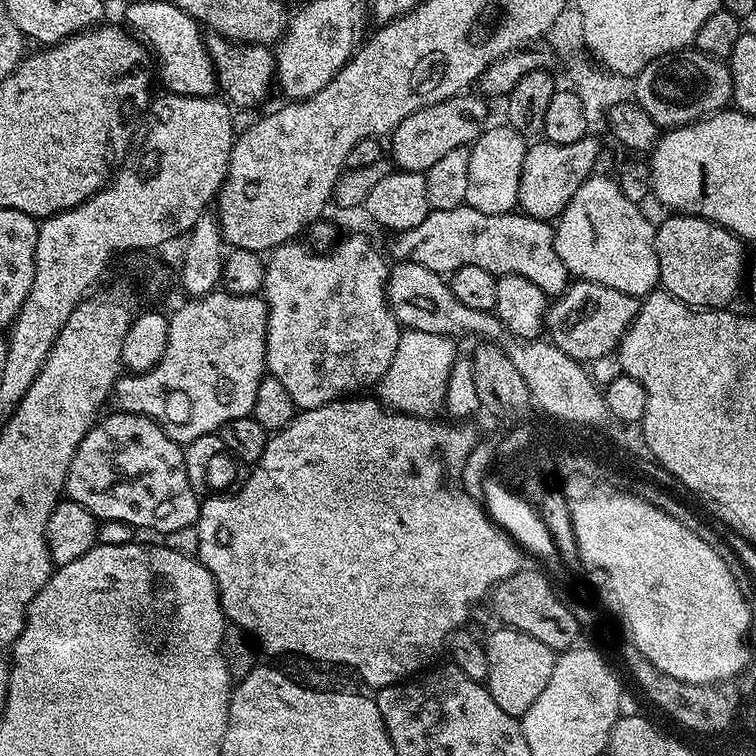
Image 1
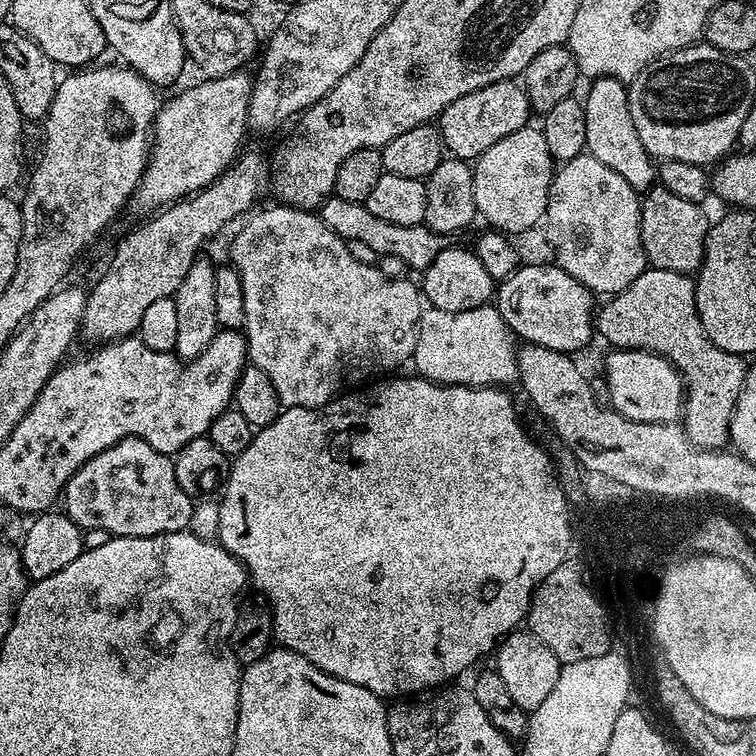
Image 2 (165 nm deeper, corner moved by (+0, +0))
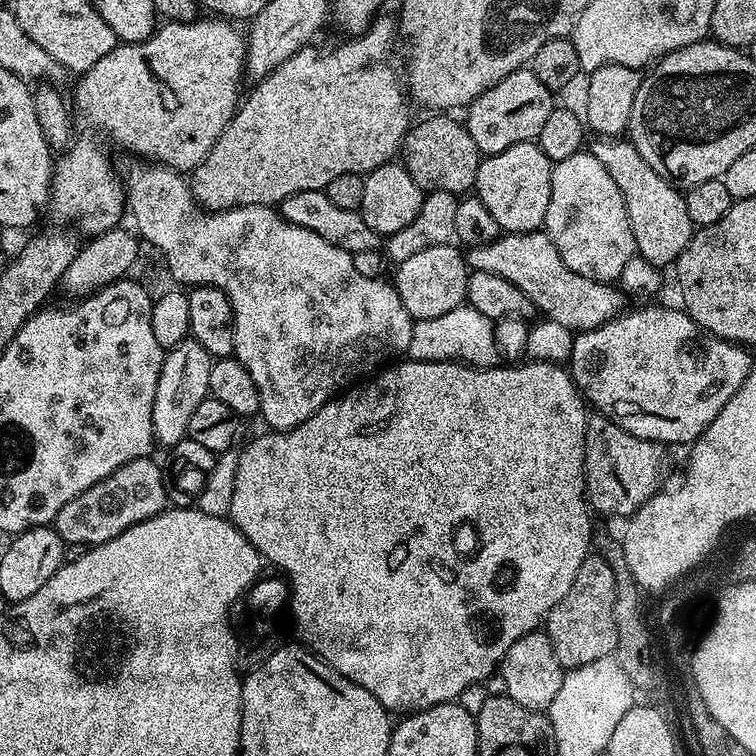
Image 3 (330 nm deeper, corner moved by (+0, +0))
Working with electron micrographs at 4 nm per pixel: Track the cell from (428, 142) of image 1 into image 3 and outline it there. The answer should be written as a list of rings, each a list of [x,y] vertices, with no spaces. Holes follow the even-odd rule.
[[[525,66],[506,74],[502,82],[490,86],[490,90],[468,105],[466,127],[481,154],[501,152],[518,142],[535,141],[553,107],[553,89],[542,86],[531,67]]]

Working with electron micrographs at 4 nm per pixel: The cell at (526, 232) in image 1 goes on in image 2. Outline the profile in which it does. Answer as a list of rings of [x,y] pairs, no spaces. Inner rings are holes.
[[[335,194],[320,205],[318,215],[320,221],[330,230],[334,230],[334,234],[338,234],[345,242],[361,244],[380,256],[393,256],[408,268],[428,268],[436,255],[446,247],[445,237],[439,232],[431,232],[424,224],[394,226],[390,222],[385,222],[383,218],[374,218],[374,214],[370,214],[370,210],[363,203],[346,202],[346,198]]]

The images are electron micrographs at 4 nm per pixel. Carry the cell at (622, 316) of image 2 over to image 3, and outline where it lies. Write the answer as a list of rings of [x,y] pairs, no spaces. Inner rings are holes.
[[[543,230],[501,234],[494,242],[468,248],[466,259],[469,269],[498,274],[498,278],[506,278],[506,282],[518,286],[518,290],[530,298],[533,309],[541,312],[541,317],[568,327],[572,333],[594,330],[619,316],[626,308],[625,293],[615,283],[603,284],[574,274],[574,270],[562,262],[562,254],[554,250]]]

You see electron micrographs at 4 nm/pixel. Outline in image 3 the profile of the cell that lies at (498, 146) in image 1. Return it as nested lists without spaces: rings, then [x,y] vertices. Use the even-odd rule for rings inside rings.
[[[518,142],[501,152],[485,155],[478,166],[474,195],[490,210],[494,222],[505,233],[534,232],[544,227],[546,206],[550,206],[553,161],[542,154],[539,143]]]

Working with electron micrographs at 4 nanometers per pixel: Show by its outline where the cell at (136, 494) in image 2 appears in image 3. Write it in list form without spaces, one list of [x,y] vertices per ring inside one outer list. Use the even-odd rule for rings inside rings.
[[[143,456],[126,462],[126,466],[118,466],[114,474],[102,478],[102,482],[94,482],[90,490],[66,502],[66,506],[58,510],[54,527],[56,533],[63,538],[65,545],[91,546],[110,542],[110,538],[118,538],[122,530],[138,522],[146,522],[146,518],[154,518],[159,512],[165,511],[169,504],[170,493],[161,465],[159,468],[152,458]]]

